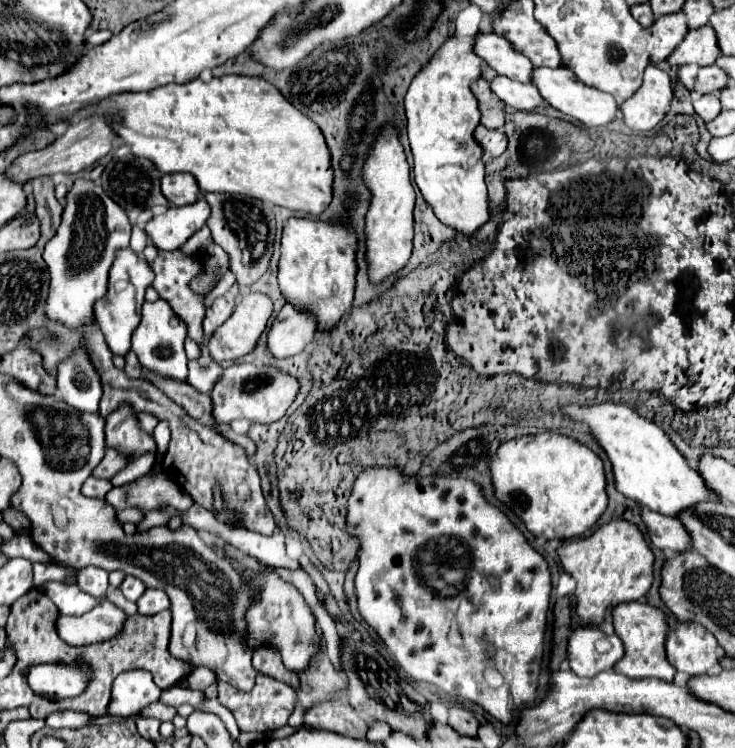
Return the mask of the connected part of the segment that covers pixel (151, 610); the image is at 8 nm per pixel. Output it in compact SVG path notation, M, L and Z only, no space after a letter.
M148 588L140 598L138 598L138 614L144 614L144 616L152 616L152 614L158 614L162 610L166 610L170 606L170 600L166 598L166 594L162 590L154 590L154 588Z

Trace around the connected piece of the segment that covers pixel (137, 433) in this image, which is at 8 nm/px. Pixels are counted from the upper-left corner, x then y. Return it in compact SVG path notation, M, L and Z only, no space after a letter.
M120 406L106 418L106 446L116 448L126 458L156 452L156 442L152 440L152 436L138 428L136 416L130 406Z

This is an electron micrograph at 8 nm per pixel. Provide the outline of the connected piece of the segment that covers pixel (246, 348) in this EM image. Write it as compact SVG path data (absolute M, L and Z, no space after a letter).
M250 292L250 294L242 296L236 310L232 312L232 316L208 340L208 350L210 350L212 358L216 362L224 362L224 360L238 360L238 358L250 354L256 348L258 338L266 330L270 316L272 316L272 300L266 294Z

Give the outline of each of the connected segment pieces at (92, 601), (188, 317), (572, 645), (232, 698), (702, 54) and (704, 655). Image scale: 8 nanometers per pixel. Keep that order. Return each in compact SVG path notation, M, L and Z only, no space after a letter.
M46 582L42 586L42 592L58 606L60 614L70 616L80 616L100 602L98 598L90 598L88 594L84 594L78 586L66 586L62 582Z
M174 250L170 254L166 252L158 252L158 258L152 262L152 272L154 272L154 282L152 282L152 288L158 292L158 296L162 300L166 300L178 318L182 318L188 326L188 336L198 342L198 344L204 344L204 332L202 332L202 320L204 320L204 304L202 304L202 296L194 294L188 284L192 278L196 278L200 272L202 272L202 258L196 256L196 258L186 258L180 250Z
M578 626L578 628L572 628L570 634L568 634L568 666L578 676L592 678L598 672L612 670L614 664L622 656L624 656L624 646L622 646L622 642L620 642L620 638L616 634L606 636L604 632L600 632L594 626Z
M258 674L256 686L250 692L240 692L232 688L226 682L218 682L218 702L234 714L238 726L242 732L270 732L280 726L286 726L292 710L294 710L294 700L296 700L296 690L286 686L284 682L278 682L270 676Z
M710 24L690 30L686 38L678 44L678 48L668 56L670 66L696 64L696 66L712 66L718 58L718 42Z
M676 622L666 636L668 662L690 676L706 674L718 664L718 642L698 622Z

